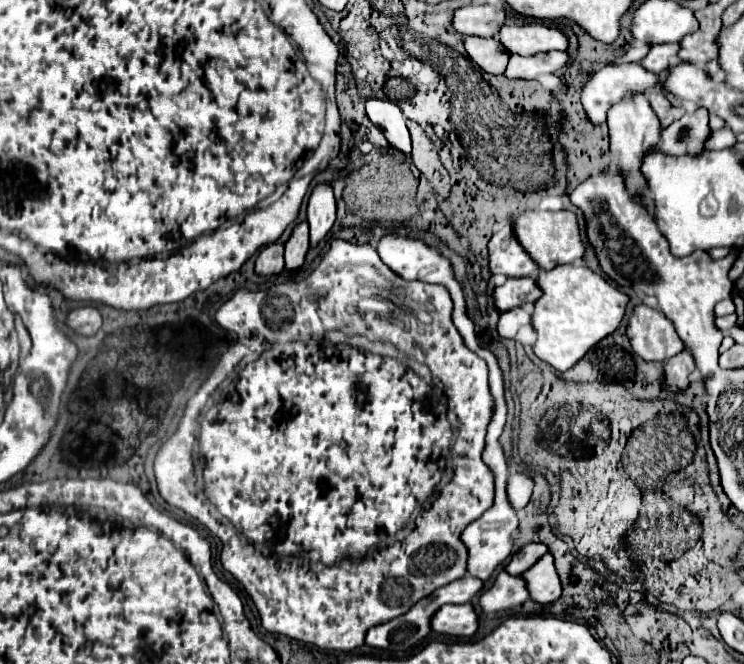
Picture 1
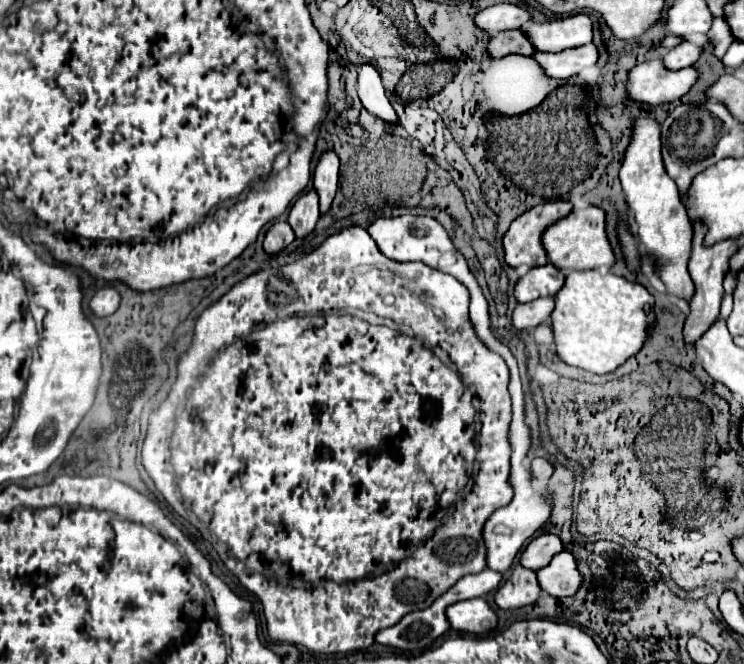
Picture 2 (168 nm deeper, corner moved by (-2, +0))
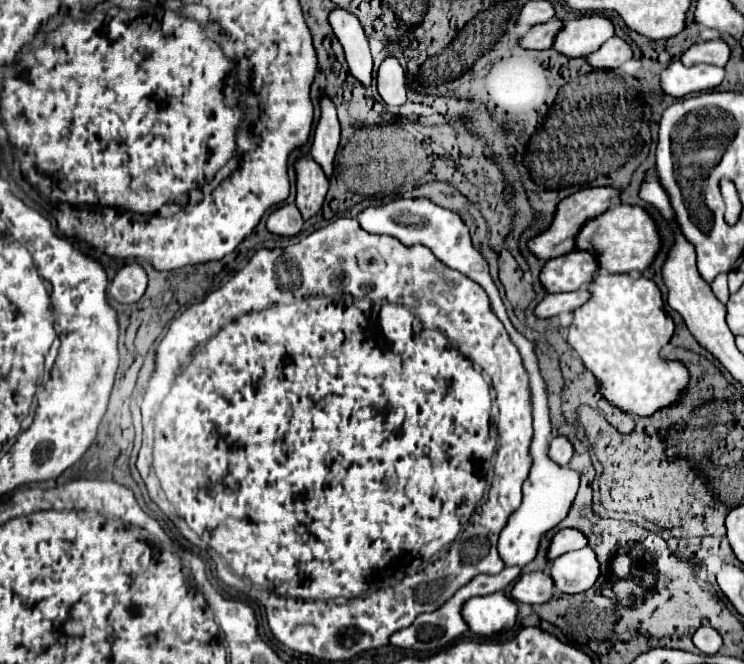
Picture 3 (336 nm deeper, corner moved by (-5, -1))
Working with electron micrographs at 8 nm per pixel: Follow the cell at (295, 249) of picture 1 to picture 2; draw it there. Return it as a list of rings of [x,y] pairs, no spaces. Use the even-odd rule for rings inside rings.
[[[310,190],[294,202],[288,216],[288,224],[292,226],[296,238],[306,238],[308,234],[312,234],[318,218],[320,218],[318,198],[316,198],[316,192]]]

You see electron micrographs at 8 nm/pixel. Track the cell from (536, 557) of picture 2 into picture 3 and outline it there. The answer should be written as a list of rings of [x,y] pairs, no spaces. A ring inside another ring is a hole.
[[[561,529],[549,547],[549,559],[557,559],[563,553],[587,547],[587,537],[579,529]]]

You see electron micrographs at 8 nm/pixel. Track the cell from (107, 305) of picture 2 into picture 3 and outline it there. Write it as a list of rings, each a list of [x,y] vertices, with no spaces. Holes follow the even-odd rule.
[[[125,265],[117,271],[111,281],[109,295],[115,297],[119,303],[135,303],[147,289],[147,273],[141,265]]]

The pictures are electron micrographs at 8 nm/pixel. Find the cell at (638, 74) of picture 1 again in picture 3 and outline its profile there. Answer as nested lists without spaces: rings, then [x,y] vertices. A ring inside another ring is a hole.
[[[673,61],[661,73],[663,91],[673,97],[695,95],[703,91],[717,89],[725,77],[725,69],[715,65],[695,65],[685,67],[681,61]]]

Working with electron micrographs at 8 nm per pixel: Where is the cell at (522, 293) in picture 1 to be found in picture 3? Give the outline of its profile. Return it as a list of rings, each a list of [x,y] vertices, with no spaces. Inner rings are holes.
[[[575,249],[567,255],[549,259],[541,271],[541,283],[549,293],[577,291],[593,281],[599,271],[595,255]]]

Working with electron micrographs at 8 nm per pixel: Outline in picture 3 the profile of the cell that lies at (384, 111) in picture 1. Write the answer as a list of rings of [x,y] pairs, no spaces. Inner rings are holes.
[[[337,7],[329,13],[329,25],[333,27],[333,33],[345,51],[349,71],[363,85],[369,85],[373,61],[371,61],[369,41],[367,41],[367,35],[365,35],[359,19],[353,13],[349,13],[347,9]]]

